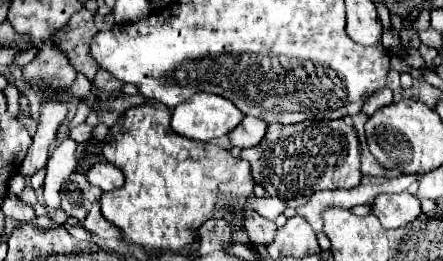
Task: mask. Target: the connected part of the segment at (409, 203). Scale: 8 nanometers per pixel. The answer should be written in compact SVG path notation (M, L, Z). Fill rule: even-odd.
M408 192L382 194L374 200L372 212L384 218L384 228L400 228L420 216L420 200ZM382 202L382 204L380 204ZM378 206L384 206L378 210Z

